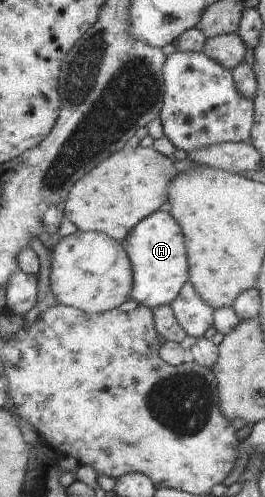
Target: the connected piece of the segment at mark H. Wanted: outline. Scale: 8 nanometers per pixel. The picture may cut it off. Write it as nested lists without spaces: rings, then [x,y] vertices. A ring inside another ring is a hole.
[[[162,209],[140,221],[122,243],[135,270],[132,299],[155,310],[164,305],[171,305],[179,297],[180,291],[191,280],[191,264],[186,242],[183,226],[180,226],[170,210]]]

